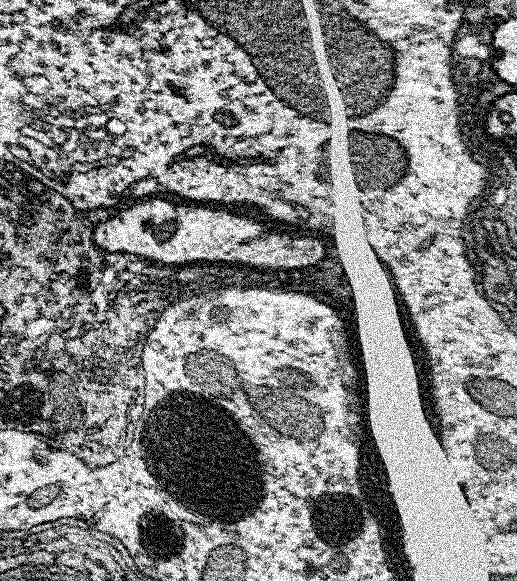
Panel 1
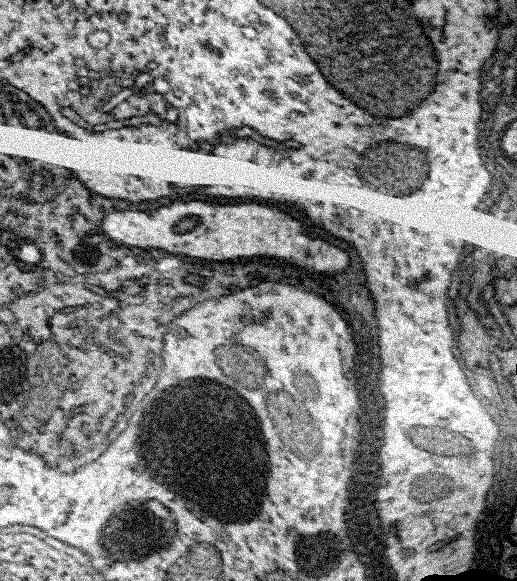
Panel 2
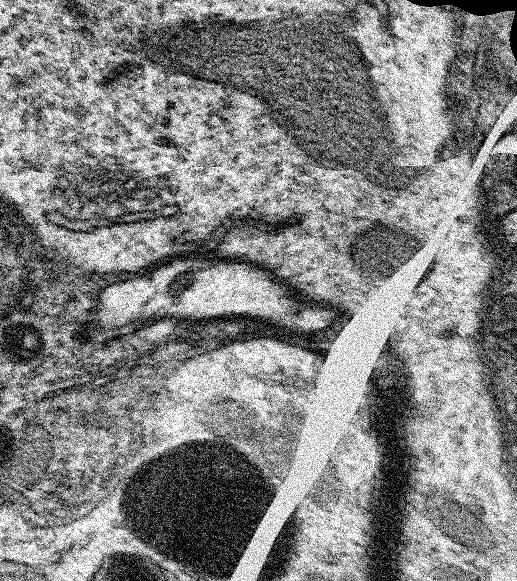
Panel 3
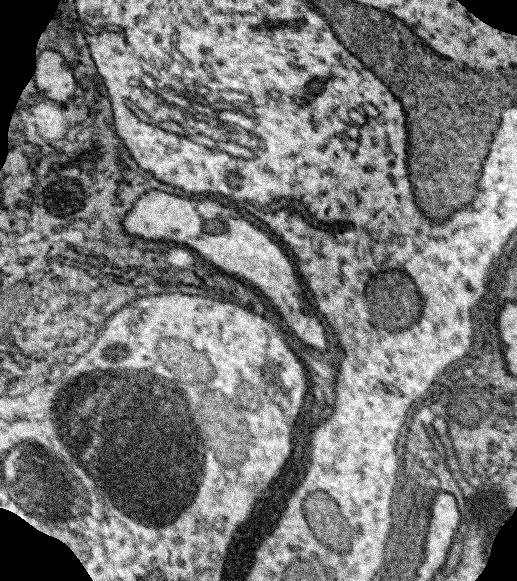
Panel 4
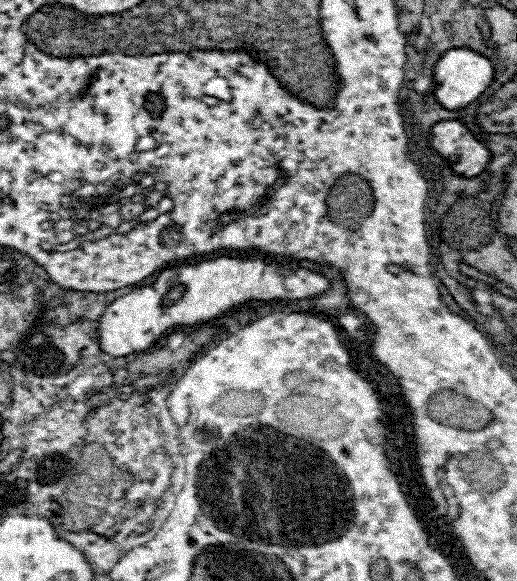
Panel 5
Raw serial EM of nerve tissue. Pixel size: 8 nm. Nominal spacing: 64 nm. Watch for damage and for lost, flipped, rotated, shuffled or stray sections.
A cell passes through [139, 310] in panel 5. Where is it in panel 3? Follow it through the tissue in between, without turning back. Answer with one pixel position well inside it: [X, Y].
[219, 290]

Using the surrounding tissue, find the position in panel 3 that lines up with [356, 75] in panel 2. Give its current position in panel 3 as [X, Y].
[319, 136]

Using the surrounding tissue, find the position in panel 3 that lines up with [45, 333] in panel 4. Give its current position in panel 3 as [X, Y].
[82, 452]

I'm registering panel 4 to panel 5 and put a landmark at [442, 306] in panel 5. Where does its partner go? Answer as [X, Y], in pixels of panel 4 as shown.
[387, 436]

